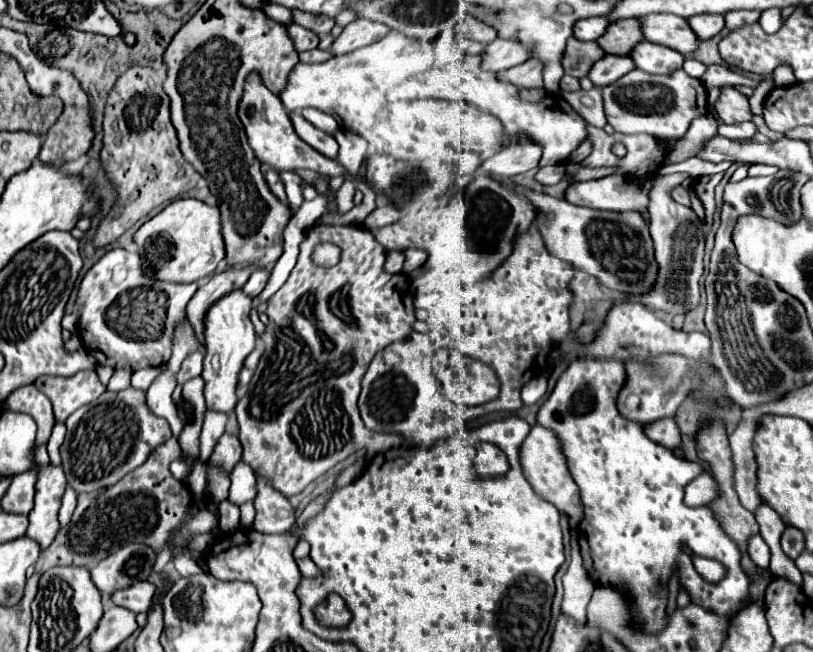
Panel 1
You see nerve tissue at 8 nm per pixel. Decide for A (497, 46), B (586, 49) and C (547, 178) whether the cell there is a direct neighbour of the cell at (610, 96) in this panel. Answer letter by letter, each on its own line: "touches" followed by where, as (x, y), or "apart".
A: apart
B: apart
C: apart

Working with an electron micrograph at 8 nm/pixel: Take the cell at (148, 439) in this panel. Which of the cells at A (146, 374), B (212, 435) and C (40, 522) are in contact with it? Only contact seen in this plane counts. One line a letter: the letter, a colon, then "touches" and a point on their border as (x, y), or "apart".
A: touches (138, 388)
B: apart
C: touches (64, 474)

